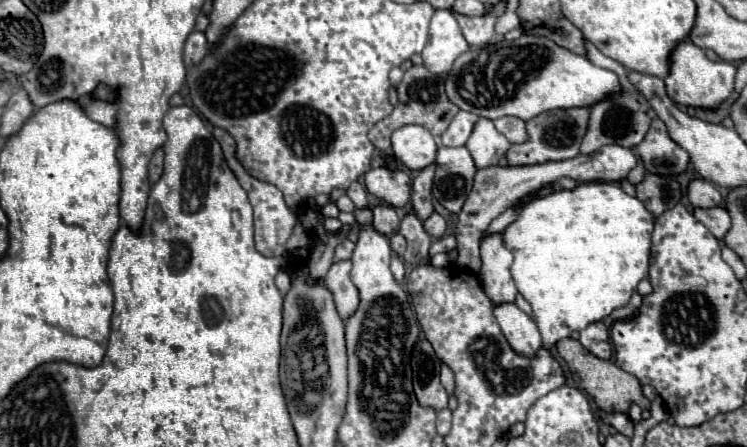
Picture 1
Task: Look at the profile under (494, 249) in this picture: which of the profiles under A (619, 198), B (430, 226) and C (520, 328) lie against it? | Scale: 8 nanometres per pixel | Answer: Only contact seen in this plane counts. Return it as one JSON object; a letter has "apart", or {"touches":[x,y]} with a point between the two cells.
{"A":{"touches":[511,264]},"B":"apart","C":{"touches":[504,302]}}

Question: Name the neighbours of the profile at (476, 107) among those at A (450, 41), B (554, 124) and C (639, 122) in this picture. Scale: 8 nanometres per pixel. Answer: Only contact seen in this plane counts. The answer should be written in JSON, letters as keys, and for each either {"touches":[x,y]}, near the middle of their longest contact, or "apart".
{"A":{"touches":[455,60]},"B":{"touches":[558,108]},"C":{"touches":[611,93]}}

